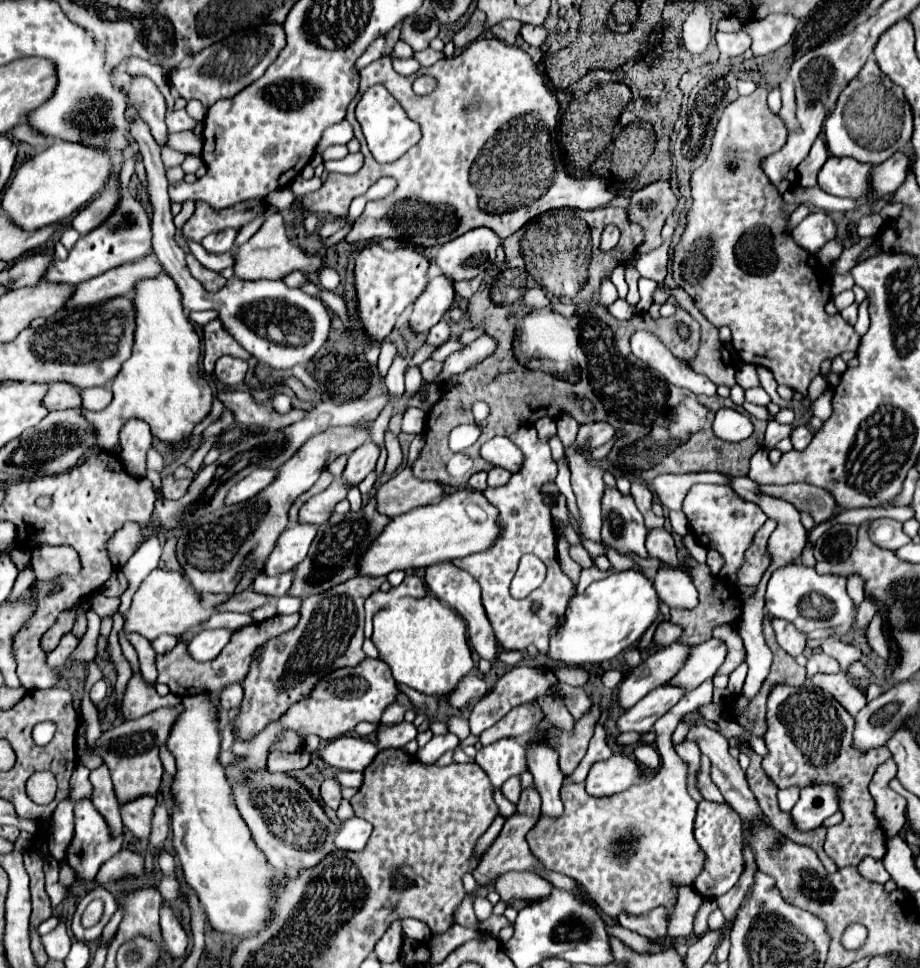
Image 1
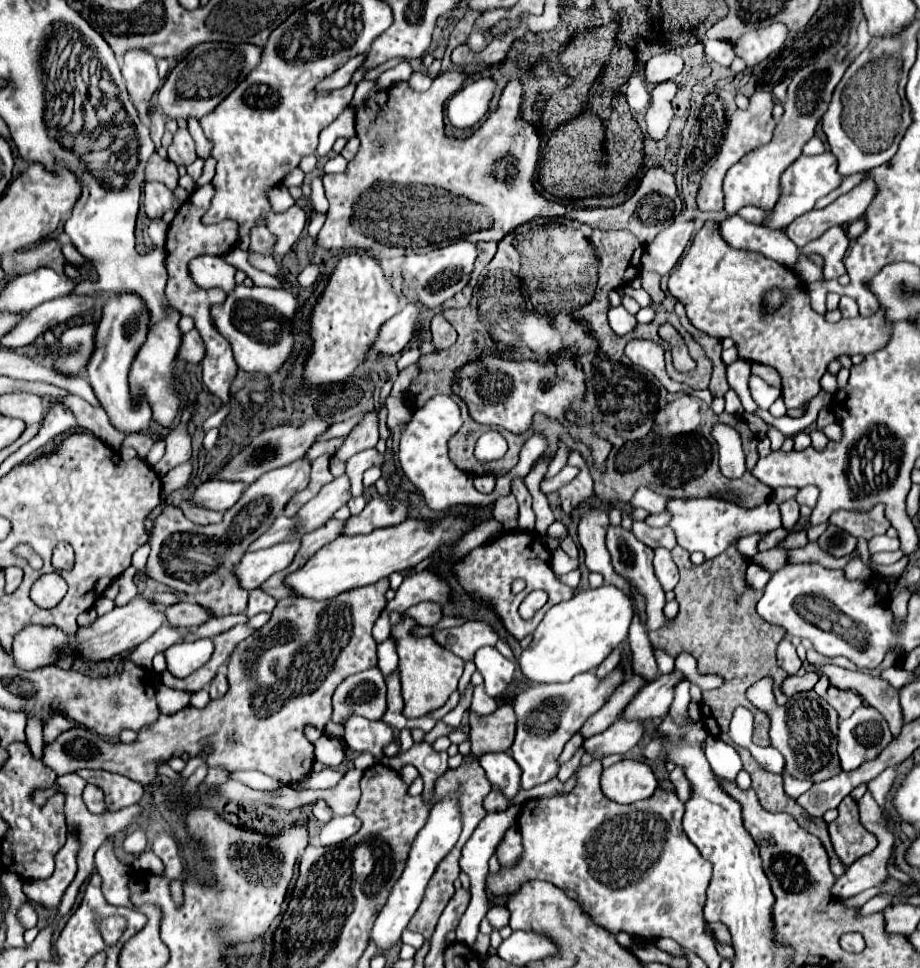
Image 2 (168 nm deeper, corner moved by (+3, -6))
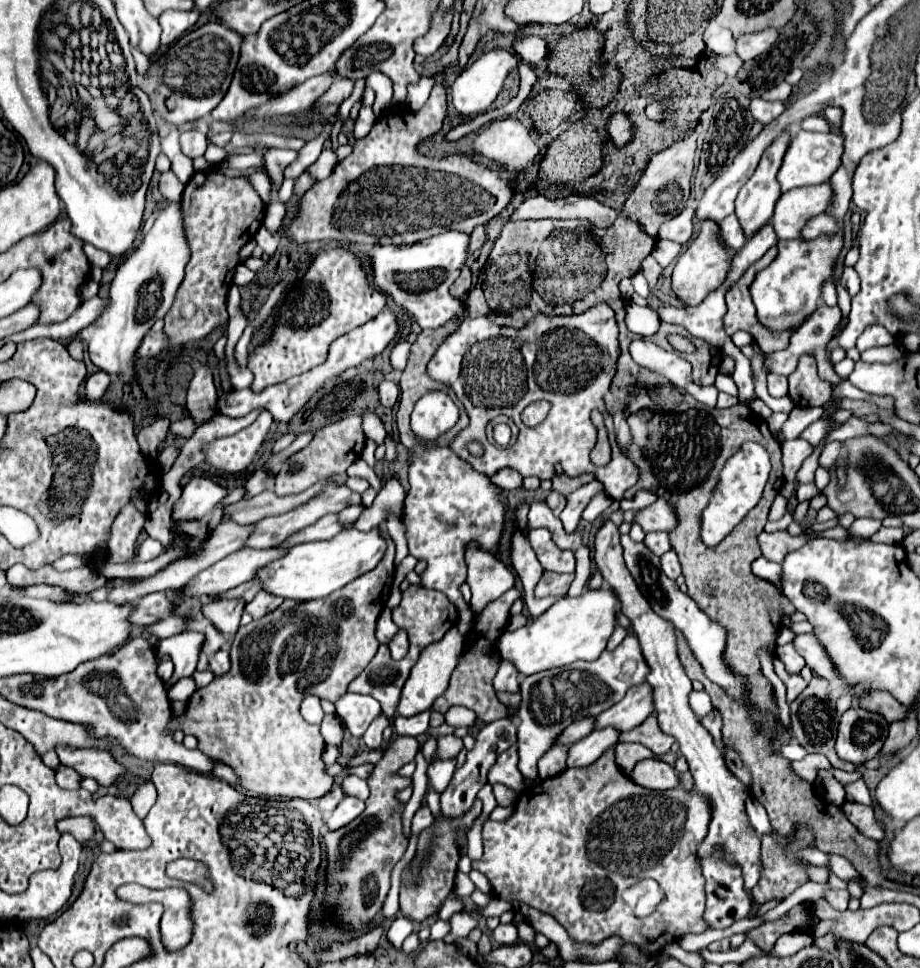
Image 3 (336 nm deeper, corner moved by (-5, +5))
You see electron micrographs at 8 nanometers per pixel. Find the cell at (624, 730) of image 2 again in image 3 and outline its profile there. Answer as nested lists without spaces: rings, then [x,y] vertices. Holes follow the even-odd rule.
[[[613,727],[595,729],[585,739],[577,741],[569,749],[567,767],[585,767],[589,763],[595,763],[609,747],[615,747],[619,741],[619,731],[613,731]]]

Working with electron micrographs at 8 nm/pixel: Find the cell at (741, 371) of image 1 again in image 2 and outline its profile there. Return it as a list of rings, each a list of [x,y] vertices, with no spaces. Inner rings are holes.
[[[751,376],[749,388],[751,388],[751,394],[753,394],[755,404],[757,404],[761,410],[767,410],[767,408],[781,396],[781,388],[773,388],[773,386],[769,386],[767,382],[763,382],[763,380],[757,378],[757,376]]]

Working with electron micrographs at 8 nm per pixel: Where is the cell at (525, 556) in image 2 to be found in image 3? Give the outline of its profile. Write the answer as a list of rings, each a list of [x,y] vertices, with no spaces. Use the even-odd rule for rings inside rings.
[[[543,571],[543,577],[539,579],[539,583],[535,585],[535,597],[563,597],[569,591],[569,583],[573,583],[573,573],[565,575],[565,573],[549,573]]]

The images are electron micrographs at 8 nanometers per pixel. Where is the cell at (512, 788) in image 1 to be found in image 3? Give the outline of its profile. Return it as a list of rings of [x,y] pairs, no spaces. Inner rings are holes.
[[[493,785],[493,793],[495,793],[495,799],[497,799],[497,805],[513,805],[515,803],[515,793],[509,791],[509,787],[505,785]]]

